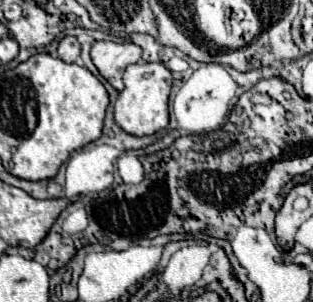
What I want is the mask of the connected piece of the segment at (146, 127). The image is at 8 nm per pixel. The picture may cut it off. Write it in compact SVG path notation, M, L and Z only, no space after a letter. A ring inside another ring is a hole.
M135 62L133 66L125 68L123 74L125 88L119 92L119 98L115 102L115 122L129 134L143 136L153 134L157 130L167 128L169 124L169 112L167 112L167 100L171 92L171 72L161 62Z

